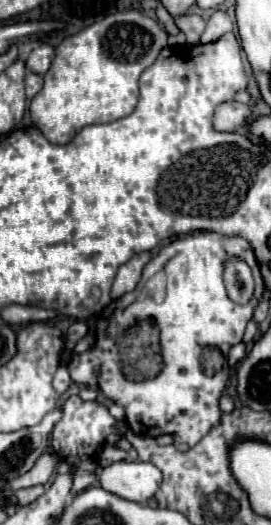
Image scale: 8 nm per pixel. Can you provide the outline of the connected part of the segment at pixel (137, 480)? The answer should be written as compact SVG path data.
M117 461L99 475L101 487L123 499L147 503L161 485L161 471L153 463Z

